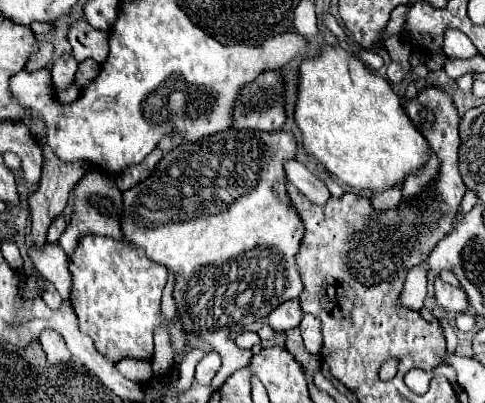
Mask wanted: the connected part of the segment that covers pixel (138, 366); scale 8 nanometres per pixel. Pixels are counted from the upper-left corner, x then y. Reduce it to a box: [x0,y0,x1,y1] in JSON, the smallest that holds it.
[116,358,150,384]

